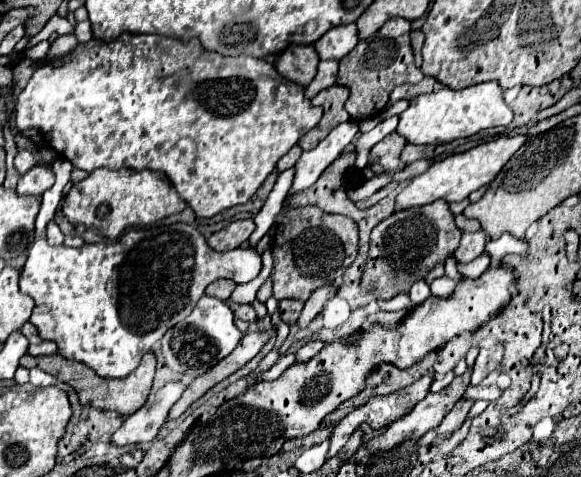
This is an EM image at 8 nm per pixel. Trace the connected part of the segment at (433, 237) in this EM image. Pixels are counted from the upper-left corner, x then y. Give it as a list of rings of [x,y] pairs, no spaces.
[[[445,200],[391,214],[371,232],[361,288],[371,290],[375,300],[391,300],[401,292],[409,292],[417,280],[425,280],[435,264],[453,256],[459,240],[461,230],[455,226],[453,214],[449,212],[449,204]]]

